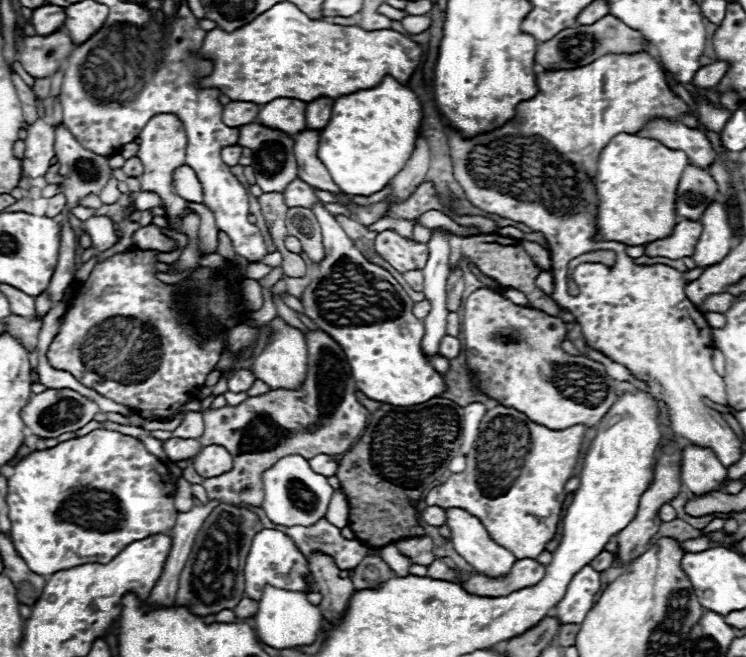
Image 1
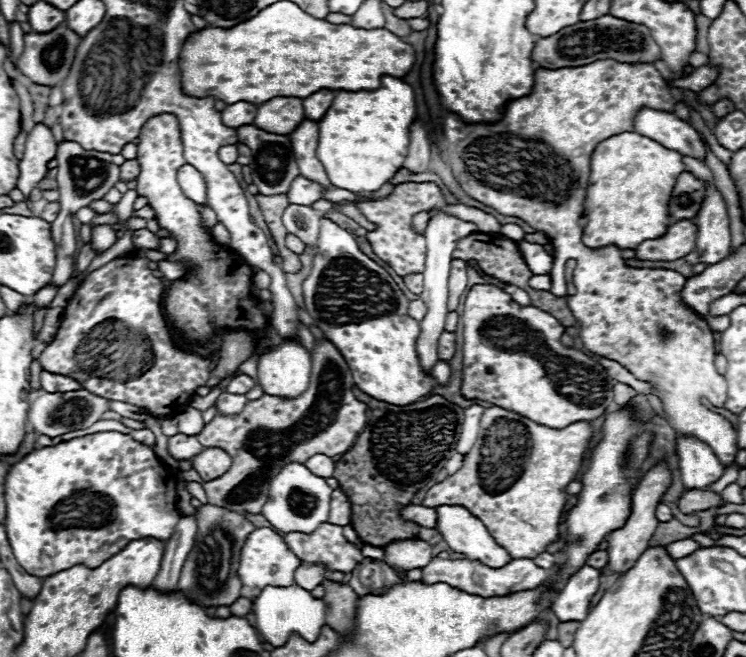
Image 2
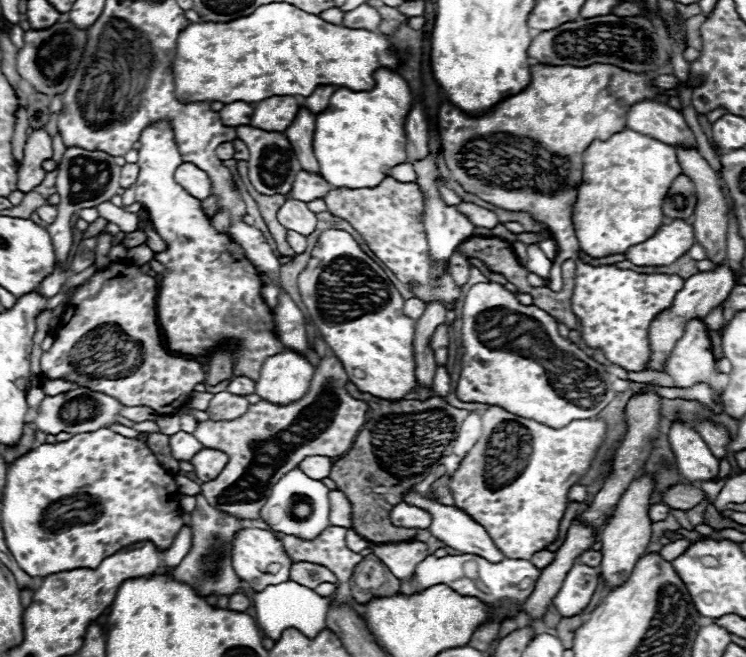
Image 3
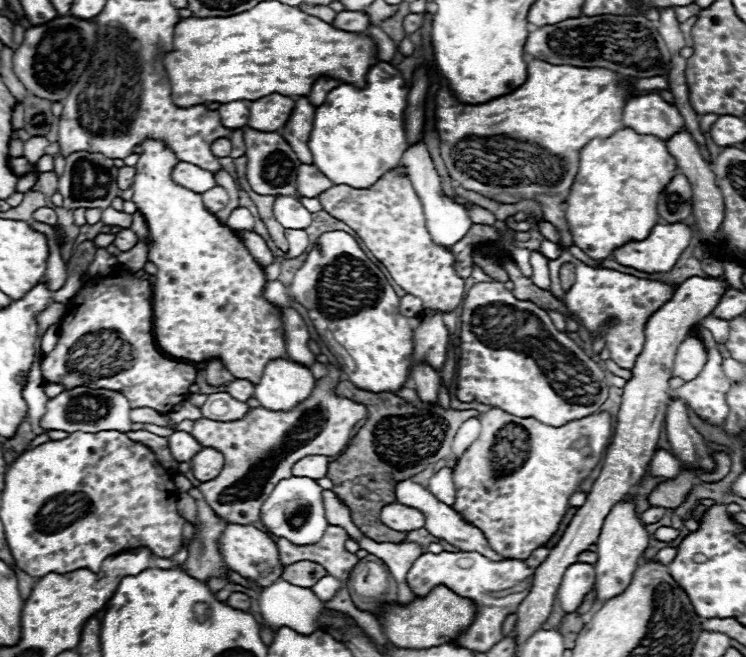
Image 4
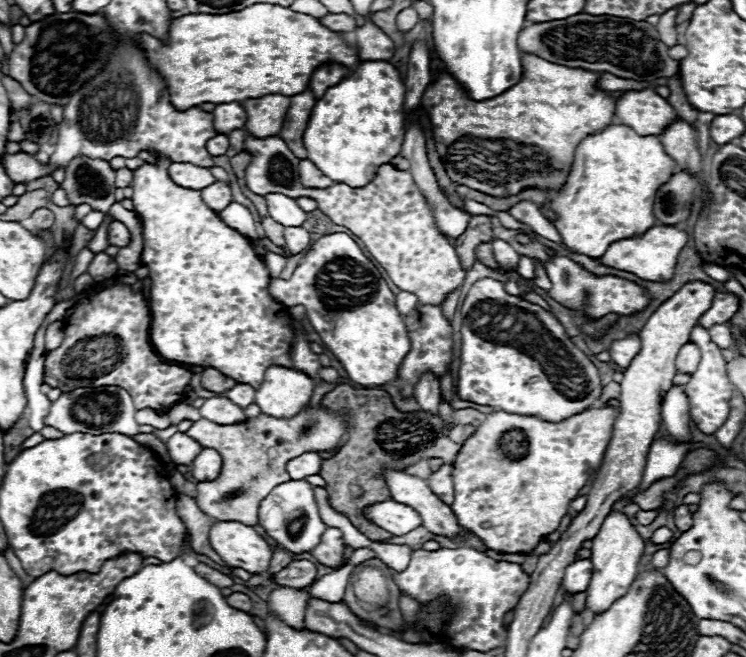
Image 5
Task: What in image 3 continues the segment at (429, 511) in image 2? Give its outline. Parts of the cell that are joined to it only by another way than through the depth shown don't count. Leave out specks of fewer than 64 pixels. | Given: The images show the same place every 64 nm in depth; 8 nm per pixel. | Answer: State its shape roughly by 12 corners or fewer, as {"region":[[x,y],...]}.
{"region":[[400,502],[390,510],[398,528],[428,528],[430,514]]}

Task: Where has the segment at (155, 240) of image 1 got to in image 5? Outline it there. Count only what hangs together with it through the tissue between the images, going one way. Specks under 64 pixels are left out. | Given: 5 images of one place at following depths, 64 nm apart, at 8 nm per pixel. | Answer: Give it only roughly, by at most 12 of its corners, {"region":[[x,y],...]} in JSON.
{"region":[[122,222],[108,226],[108,244],[124,248],[130,234]]}

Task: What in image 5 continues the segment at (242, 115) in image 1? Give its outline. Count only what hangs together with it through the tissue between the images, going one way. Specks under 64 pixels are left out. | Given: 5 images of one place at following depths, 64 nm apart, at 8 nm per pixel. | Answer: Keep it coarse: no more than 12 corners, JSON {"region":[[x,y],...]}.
{"region":[[238,102],[216,104],[214,130],[230,134],[246,124]]}

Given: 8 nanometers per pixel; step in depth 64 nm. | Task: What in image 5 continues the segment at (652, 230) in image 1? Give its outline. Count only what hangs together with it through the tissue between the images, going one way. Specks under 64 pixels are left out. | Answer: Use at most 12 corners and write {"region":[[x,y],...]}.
{"region":[[610,124],[576,146],[544,206],[562,244],[600,258],[654,226],[678,164]]}

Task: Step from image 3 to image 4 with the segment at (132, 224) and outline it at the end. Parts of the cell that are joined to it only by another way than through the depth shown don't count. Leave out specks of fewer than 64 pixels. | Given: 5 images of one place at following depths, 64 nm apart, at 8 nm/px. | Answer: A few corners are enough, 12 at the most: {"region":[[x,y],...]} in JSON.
{"region":[[112,206],[102,210],[104,226],[130,226],[130,216]]}

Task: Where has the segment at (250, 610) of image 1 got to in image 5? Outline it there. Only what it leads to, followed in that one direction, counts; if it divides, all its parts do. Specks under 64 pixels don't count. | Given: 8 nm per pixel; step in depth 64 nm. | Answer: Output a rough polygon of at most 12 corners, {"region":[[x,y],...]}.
{"region":[[234,592],[226,602],[240,610],[250,612],[252,600],[246,594]]}

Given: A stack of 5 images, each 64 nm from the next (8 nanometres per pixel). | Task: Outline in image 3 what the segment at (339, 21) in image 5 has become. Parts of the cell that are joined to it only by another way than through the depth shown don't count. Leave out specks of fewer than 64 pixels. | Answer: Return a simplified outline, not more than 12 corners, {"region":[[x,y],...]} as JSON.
{"region":[[368,4],[352,12],[344,12],[346,28],[374,32],[380,14]]}

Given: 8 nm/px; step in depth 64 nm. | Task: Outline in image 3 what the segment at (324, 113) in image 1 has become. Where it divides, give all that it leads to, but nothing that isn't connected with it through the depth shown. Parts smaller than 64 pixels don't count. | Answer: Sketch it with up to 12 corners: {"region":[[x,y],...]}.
{"region":[[318,86],[304,100],[304,106],[314,114],[328,106],[336,86]]}

